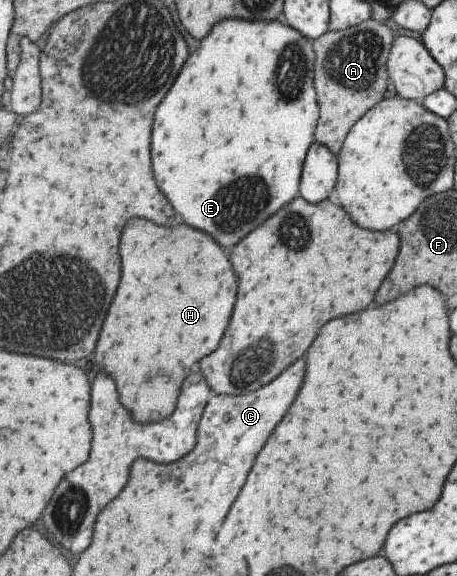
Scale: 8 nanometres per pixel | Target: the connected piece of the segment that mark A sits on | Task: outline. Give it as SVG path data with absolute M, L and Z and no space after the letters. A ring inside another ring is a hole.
M367 19L355 26L338 30L337 32L327 31L321 37L313 41L315 60L315 90L318 92L319 118L318 126L315 129L315 140L330 148L335 155L345 140L345 136L351 126L355 124L377 102L383 99L385 88L387 88L387 56L391 50L393 34L387 24L381 21Z

